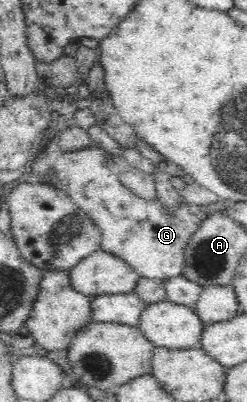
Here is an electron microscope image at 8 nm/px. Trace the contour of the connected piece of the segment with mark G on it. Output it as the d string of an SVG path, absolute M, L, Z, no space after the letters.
M104 149L63 153L50 168L54 173L49 176L47 183L63 189L77 202L79 207L91 215L96 225L103 230L102 249L115 254L115 256L127 261L129 265L140 275L153 279L168 280L169 278L183 276L187 258L187 243L190 237L194 237L203 221L211 215L209 207L205 205L190 206L181 201L179 209L171 211L158 198L145 199L133 194L121 184L121 181L112 173L107 166Z

